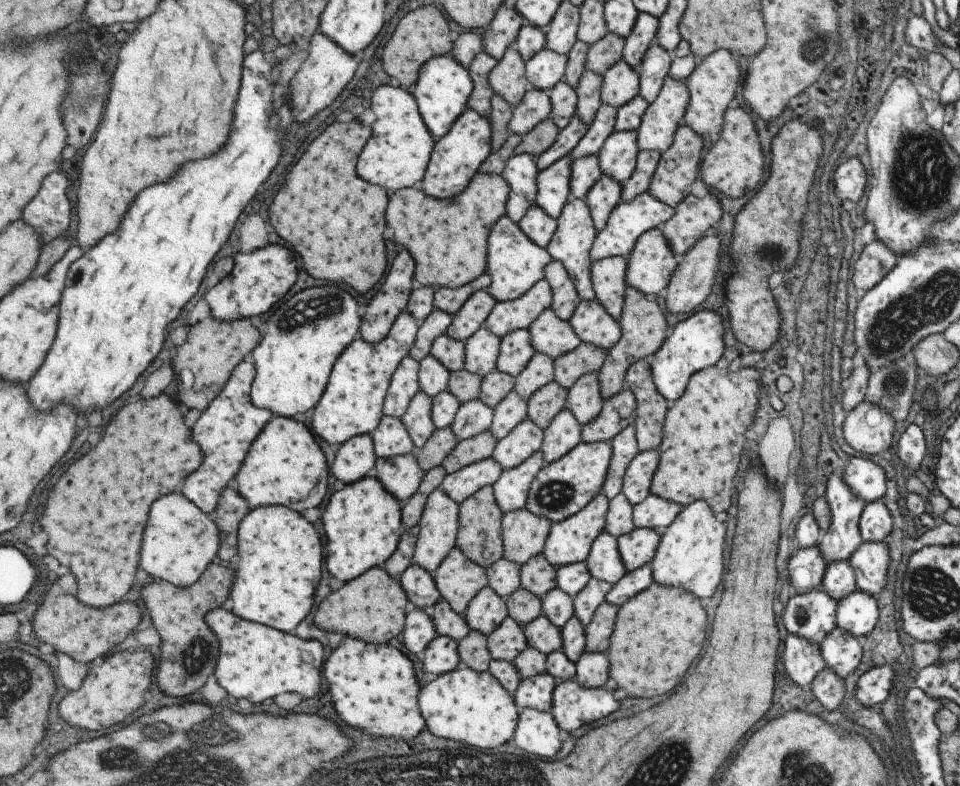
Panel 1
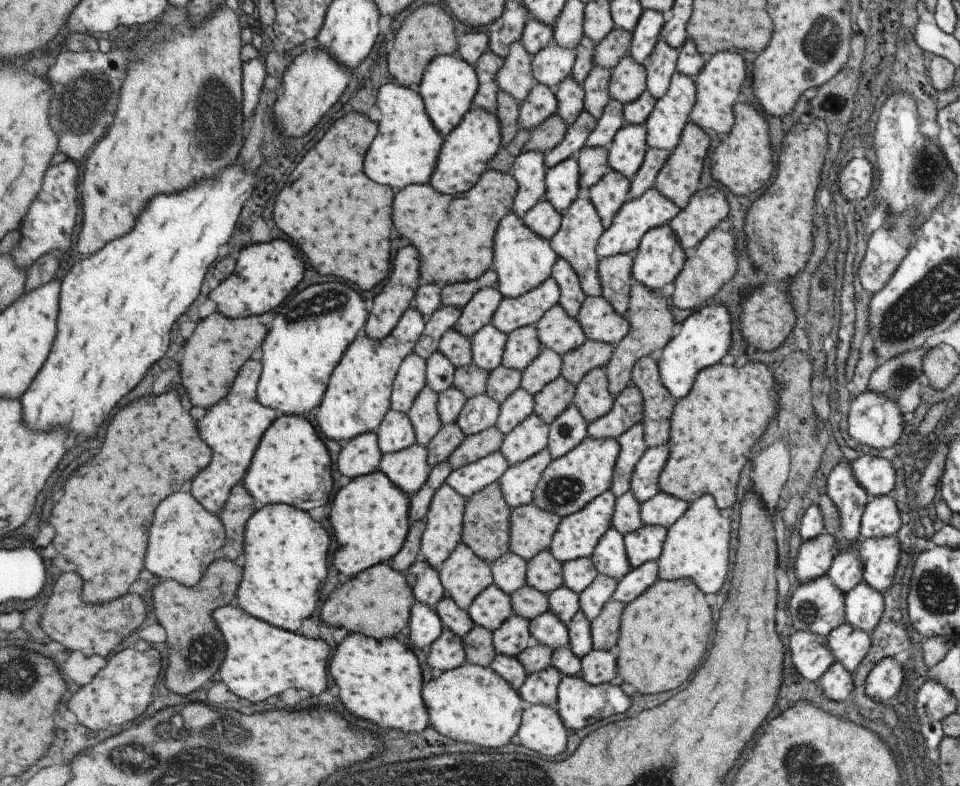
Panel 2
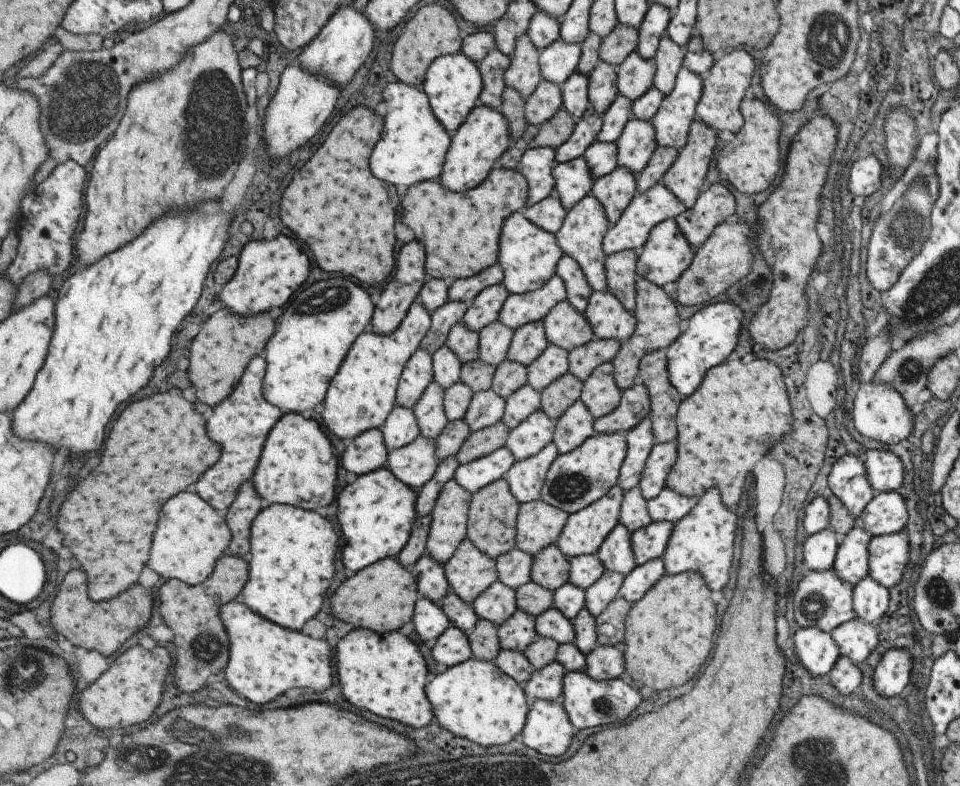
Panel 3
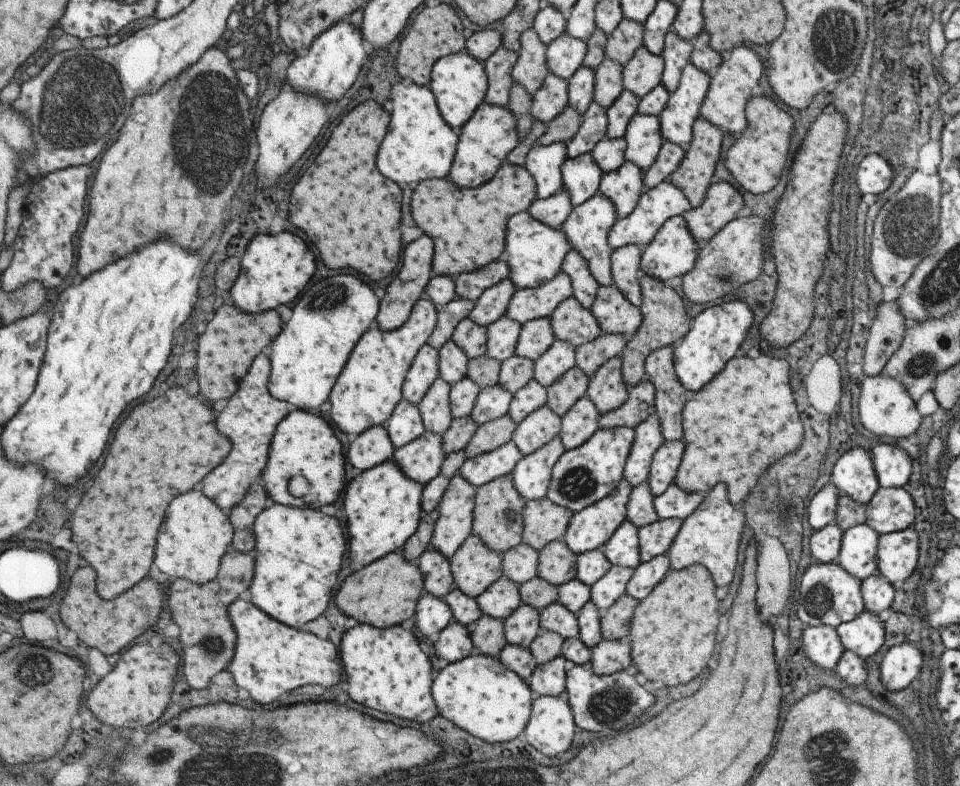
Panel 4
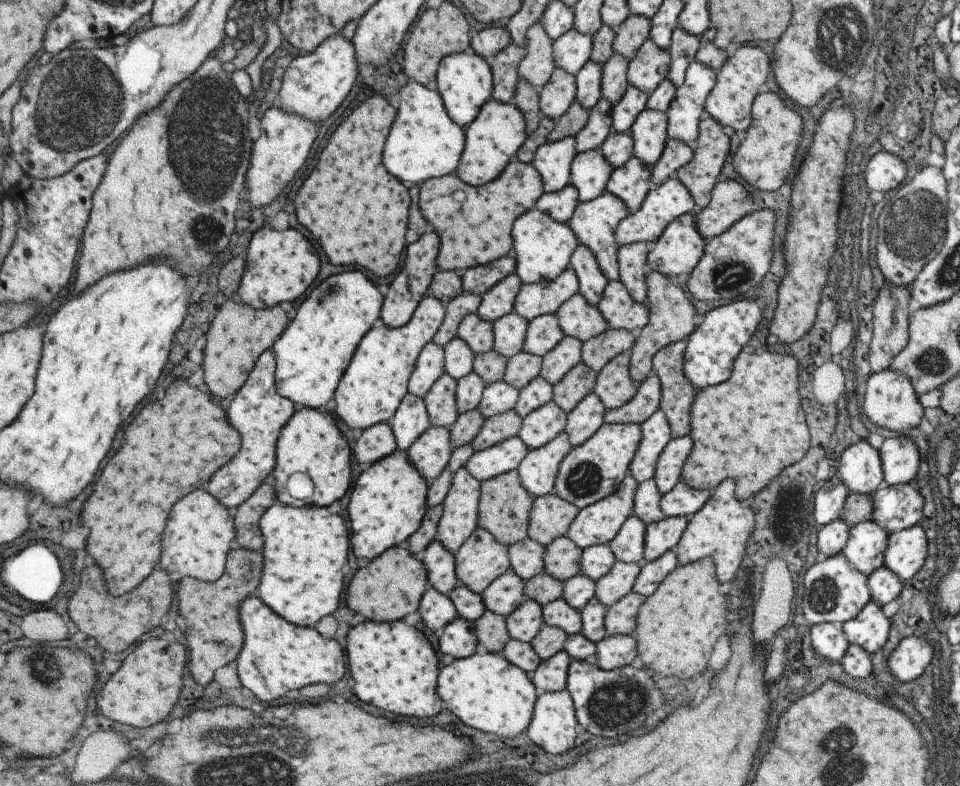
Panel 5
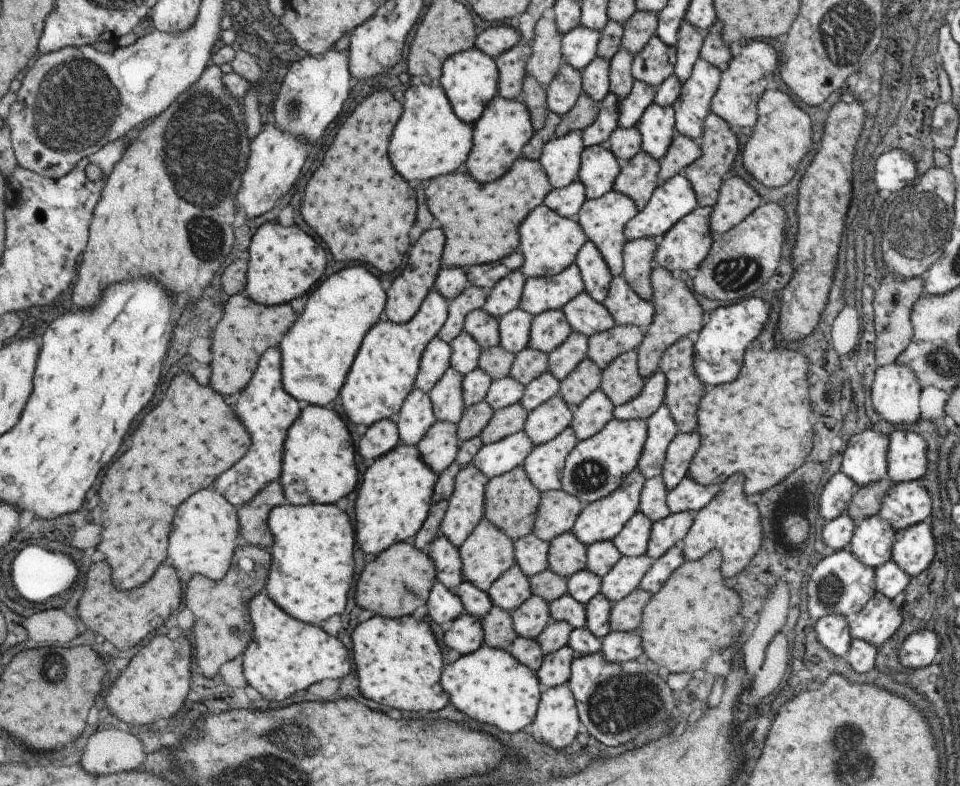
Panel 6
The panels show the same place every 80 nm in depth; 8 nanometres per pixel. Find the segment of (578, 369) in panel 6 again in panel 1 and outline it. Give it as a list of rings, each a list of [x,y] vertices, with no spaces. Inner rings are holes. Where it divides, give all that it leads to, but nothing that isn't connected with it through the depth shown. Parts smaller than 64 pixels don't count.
[[[553,381],[543,385],[526,400],[526,418],[542,430],[564,408],[568,389]]]

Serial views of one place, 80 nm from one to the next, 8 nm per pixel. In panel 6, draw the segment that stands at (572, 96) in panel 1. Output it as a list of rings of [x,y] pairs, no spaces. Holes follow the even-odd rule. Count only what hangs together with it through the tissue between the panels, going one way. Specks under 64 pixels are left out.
[[[595,57],[580,71],[582,93],[588,94],[594,101],[600,102],[609,92],[608,74],[610,62],[603,57]]]

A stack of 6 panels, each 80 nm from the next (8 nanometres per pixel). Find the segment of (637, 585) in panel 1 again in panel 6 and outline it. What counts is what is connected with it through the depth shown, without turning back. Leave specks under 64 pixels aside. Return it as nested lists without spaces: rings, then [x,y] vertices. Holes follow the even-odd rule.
[[[679,544],[673,545],[665,554],[653,560],[649,570],[639,581],[637,588],[646,590],[651,594],[656,593],[669,578],[669,575],[683,562],[685,560]]]

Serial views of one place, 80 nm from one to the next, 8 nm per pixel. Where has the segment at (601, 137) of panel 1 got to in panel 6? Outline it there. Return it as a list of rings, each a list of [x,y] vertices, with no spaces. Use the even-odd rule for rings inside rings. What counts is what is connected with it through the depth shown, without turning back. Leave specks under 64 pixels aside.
[[[634,80],[629,94],[618,102],[618,126],[621,128],[635,126],[645,108],[652,103],[655,93],[656,87]]]

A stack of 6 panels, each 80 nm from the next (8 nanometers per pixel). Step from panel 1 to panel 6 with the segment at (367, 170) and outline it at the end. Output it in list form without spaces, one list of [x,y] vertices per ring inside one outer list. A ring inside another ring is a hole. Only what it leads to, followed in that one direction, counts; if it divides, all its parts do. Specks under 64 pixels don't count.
[[[411,81],[410,87],[404,92],[405,100],[402,104],[402,113],[393,127],[389,148],[389,160],[391,166],[399,176],[403,176],[407,182],[411,180],[431,180],[437,176],[445,176],[455,172],[457,168],[463,168],[472,145],[472,125],[464,123],[450,106],[450,102],[439,84],[426,85],[421,82]]]

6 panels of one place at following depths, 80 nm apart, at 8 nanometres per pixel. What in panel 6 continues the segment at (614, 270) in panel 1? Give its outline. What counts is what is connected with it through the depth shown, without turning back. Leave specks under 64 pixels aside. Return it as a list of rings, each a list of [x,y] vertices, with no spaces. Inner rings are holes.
[[[631,239],[622,250],[622,274],[634,293],[643,300],[652,300],[650,272],[658,239]]]

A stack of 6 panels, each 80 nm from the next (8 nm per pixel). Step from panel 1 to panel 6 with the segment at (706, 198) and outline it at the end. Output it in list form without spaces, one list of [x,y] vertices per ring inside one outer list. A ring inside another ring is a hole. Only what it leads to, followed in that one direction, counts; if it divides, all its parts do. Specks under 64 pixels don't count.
[[[738,175],[722,180],[718,199],[711,207],[709,222],[711,234],[721,234],[739,224],[761,204],[761,197],[753,187]]]

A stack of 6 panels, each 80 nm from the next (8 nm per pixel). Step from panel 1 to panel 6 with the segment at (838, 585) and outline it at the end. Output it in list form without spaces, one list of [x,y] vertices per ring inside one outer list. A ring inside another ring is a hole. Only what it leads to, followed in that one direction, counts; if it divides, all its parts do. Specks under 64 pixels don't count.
[[[874,514],[858,521],[847,549],[856,559],[874,569],[890,559],[895,529]]]

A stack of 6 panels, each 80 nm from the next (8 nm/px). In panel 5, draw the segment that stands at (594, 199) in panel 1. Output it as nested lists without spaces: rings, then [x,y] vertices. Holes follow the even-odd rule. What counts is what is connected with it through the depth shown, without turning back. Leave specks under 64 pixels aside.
[[[629,157],[622,167],[614,168],[605,185],[609,191],[619,197],[630,213],[634,213],[652,188],[650,182],[652,166],[643,164],[637,157]]]

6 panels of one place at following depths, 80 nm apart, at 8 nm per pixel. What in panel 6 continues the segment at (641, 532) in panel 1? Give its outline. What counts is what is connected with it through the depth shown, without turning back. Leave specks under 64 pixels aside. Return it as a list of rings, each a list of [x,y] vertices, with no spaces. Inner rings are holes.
[[[670,512],[665,518],[652,523],[645,554],[654,560],[673,545],[680,544],[693,519],[690,512]]]

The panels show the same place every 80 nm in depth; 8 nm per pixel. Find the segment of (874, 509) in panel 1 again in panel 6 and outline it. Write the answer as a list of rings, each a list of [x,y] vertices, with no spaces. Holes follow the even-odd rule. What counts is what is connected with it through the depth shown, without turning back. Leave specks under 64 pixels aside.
[[[921,480],[901,481],[891,485],[885,492],[878,515],[895,530],[928,520],[931,498]]]

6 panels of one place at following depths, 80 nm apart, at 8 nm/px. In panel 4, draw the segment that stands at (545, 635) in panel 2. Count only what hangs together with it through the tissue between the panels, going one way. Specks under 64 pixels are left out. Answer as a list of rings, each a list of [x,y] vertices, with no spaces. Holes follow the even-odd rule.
[[[559,601],[552,602],[539,610],[538,623],[541,629],[556,632],[563,639],[578,638],[576,615]]]

